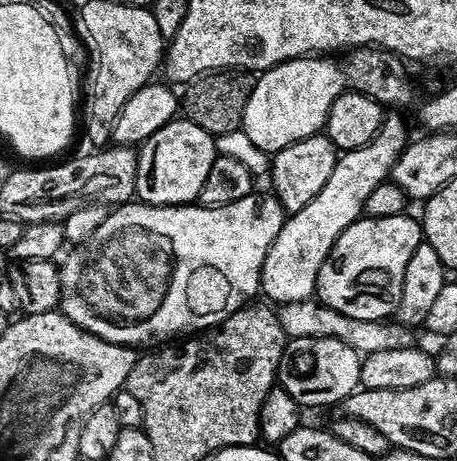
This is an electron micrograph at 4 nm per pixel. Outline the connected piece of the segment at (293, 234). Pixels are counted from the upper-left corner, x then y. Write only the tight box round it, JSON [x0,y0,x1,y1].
[260,114,405,305]

